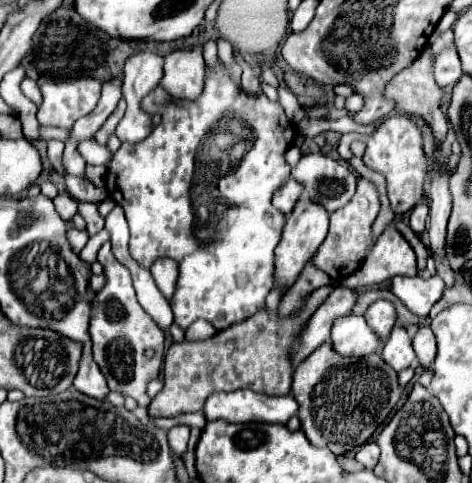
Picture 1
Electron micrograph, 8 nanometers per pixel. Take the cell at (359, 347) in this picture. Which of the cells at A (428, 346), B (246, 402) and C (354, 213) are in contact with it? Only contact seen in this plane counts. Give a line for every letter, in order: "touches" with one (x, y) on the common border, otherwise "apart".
A: apart
B: apart
C: apart

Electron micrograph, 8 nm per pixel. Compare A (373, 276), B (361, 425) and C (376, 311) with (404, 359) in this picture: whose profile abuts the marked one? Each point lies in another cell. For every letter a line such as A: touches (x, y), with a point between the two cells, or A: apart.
A: apart
B: touches (388, 363)
C: touches (387, 338)

